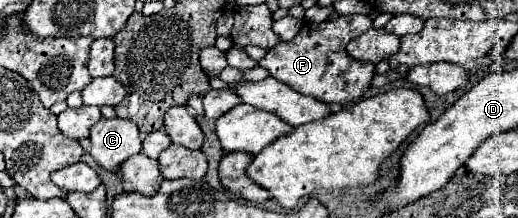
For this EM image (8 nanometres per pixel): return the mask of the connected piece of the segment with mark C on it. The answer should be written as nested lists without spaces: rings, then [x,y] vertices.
[[[100,118],[100,122],[90,130],[90,156],[100,168],[116,174],[124,160],[142,150],[138,134],[140,132],[134,122],[122,118]]]

